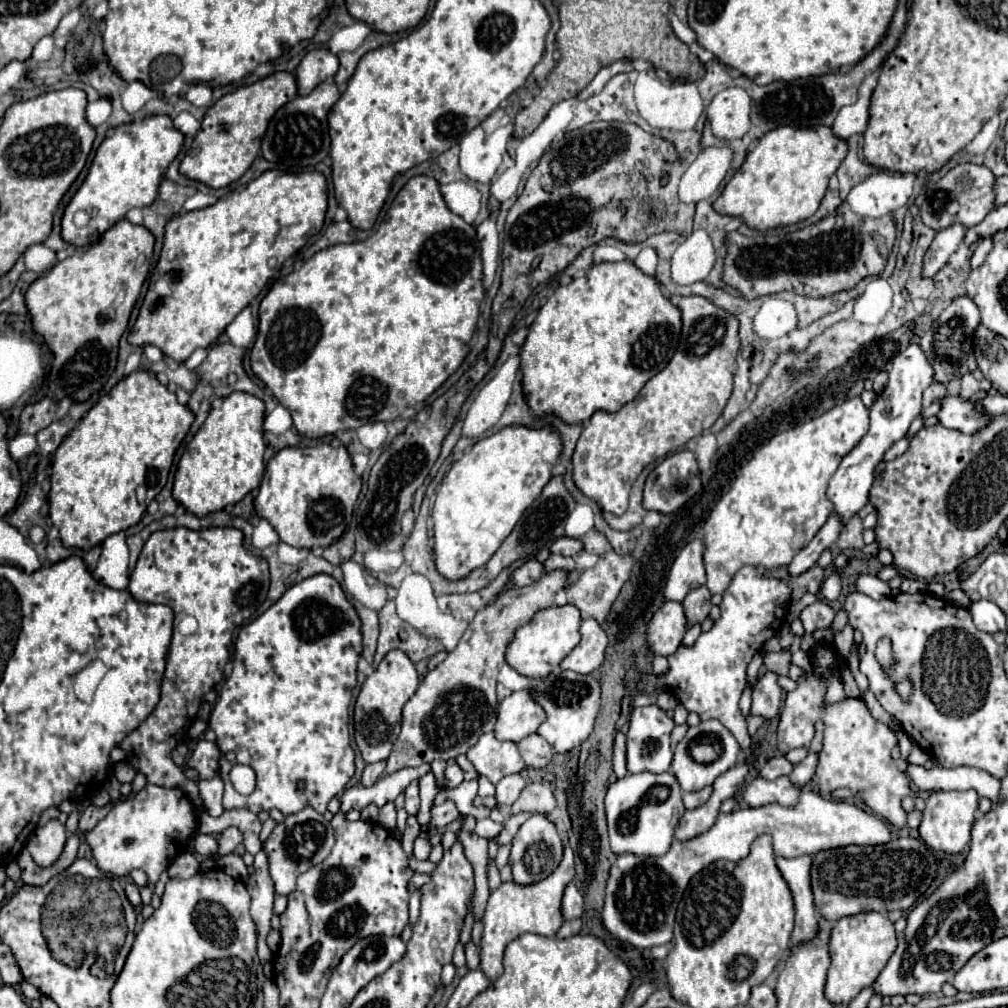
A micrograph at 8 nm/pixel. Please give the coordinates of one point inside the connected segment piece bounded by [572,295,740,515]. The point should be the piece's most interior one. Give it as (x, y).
(685, 398)

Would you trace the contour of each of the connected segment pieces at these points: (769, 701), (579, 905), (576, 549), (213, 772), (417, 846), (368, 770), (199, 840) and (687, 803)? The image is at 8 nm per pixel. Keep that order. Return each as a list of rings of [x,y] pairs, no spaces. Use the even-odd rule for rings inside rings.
[[[766,673],[760,677],[752,691],[752,715],[764,717],[770,721],[772,717],[778,715],[782,705],[782,689],[776,681],[776,673]]]
[[[570,883],[564,891],[564,899],[562,899],[562,917],[568,921],[568,919],[576,919],[576,917],[582,917],[582,911],[584,911],[584,903],[582,903],[582,895],[580,891],[576,889],[574,883]]]
[[[560,537],[550,547],[552,553],[556,553],[556,555],[570,555],[570,557],[576,557],[582,549],[584,549],[582,541],[580,539],[572,539],[572,537]]]
[[[198,741],[186,767],[196,769],[196,773],[200,773],[200,779],[210,779],[218,774],[218,759],[220,759],[220,751],[216,743],[210,741]]]
[[[416,837],[416,841],[414,841],[414,857],[416,857],[418,861],[428,859],[430,849],[432,849],[432,845],[430,845],[428,839],[424,839],[424,837]]]
[[[378,761],[378,763],[372,763],[372,765],[366,765],[366,767],[364,767],[364,773],[362,773],[360,783],[362,783],[364,787],[368,787],[368,785],[376,783],[376,781],[378,781],[378,777],[384,773],[384,767],[386,767],[386,763],[384,763],[384,761]]]
[[[196,835],[196,853],[200,853],[202,857],[210,857],[216,855],[216,851],[218,851],[218,843],[214,835]]]
[[[710,785],[710,787],[704,787],[704,789],[700,789],[700,791],[694,791],[694,793],[684,793],[684,795],[682,795],[684,807],[686,807],[686,809],[696,809],[696,807],[700,807],[702,803],[708,801],[710,793],[712,793],[712,785]]]

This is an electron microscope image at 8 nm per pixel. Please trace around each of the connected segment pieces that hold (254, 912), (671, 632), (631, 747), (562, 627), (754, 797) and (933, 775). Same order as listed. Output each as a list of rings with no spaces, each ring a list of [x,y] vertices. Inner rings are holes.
[[[264,851],[256,855],[254,873],[246,879],[246,889],[252,895],[250,915],[258,929],[257,957],[260,963],[270,962],[273,953],[266,945],[266,937],[270,931],[270,917],[272,917],[272,903],[274,903],[274,881],[268,873],[268,857]]]
[[[666,601],[648,623],[646,645],[650,655],[672,655],[686,633],[686,615],[682,603]]]
[[[658,705],[636,707],[630,717],[630,729],[626,733],[628,743],[628,771],[630,773],[664,773],[670,769],[672,763],[672,749],[670,749],[670,733],[674,729],[674,721],[666,717],[666,713]]]
[[[574,605],[548,607],[538,611],[530,623],[526,623],[516,631],[514,641],[508,645],[506,651],[508,665],[514,667],[524,677],[544,679],[580,643],[580,633],[578,633],[580,623],[582,623],[580,611]]]
[[[756,777],[742,789],[742,801],[750,807],[762,807],[766,803],[780,803],[784,807],[796,805],[800,787],[794,785],[788,777],[778,777],[774,781]]]
[[[908,765],[906,775],[922,791],[974,789],[980,797],[988,797],[992,803],[996,803],[1000,795],[1000,779],[976,767],[956,767],[956,769],[934,767],[928,771],[918,765]]]

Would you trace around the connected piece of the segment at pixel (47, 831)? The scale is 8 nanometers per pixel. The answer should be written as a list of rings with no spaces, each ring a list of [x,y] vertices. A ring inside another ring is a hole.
[[[50,819],[44,827],[38,827],[28,843],[26,849],[30,851],[32,859],[40,865],[40,867],[50,867],[58,855],[62,853],[66,843],[66,829],[58,819]]]

